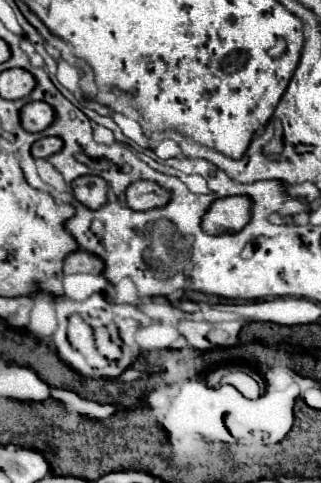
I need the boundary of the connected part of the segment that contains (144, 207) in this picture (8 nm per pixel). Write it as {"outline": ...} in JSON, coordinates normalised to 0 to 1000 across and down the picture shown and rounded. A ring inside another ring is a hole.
{"outline":[[[424,375],[393,391],[393,424],[417,437],[461,437],[530,416],[530,400],[474,375]]]}

